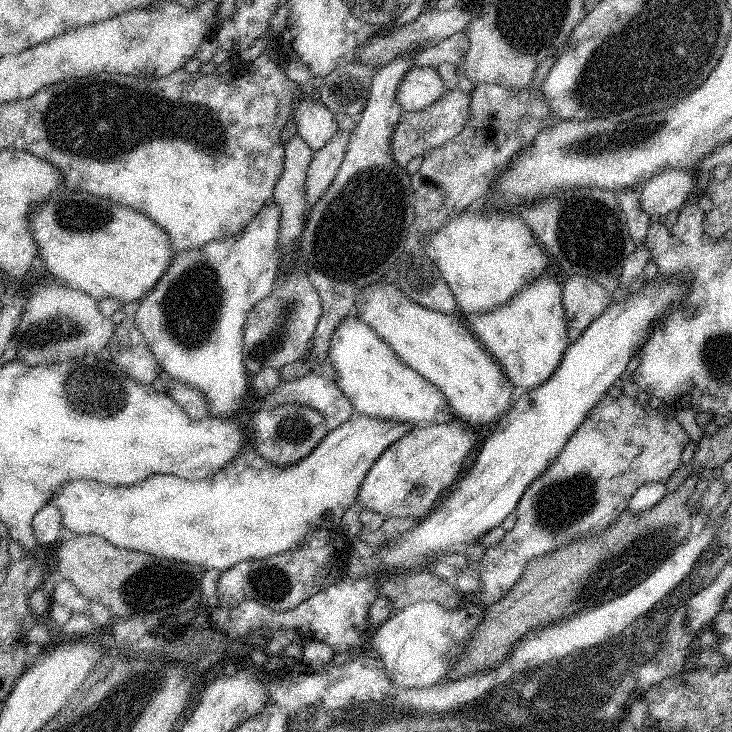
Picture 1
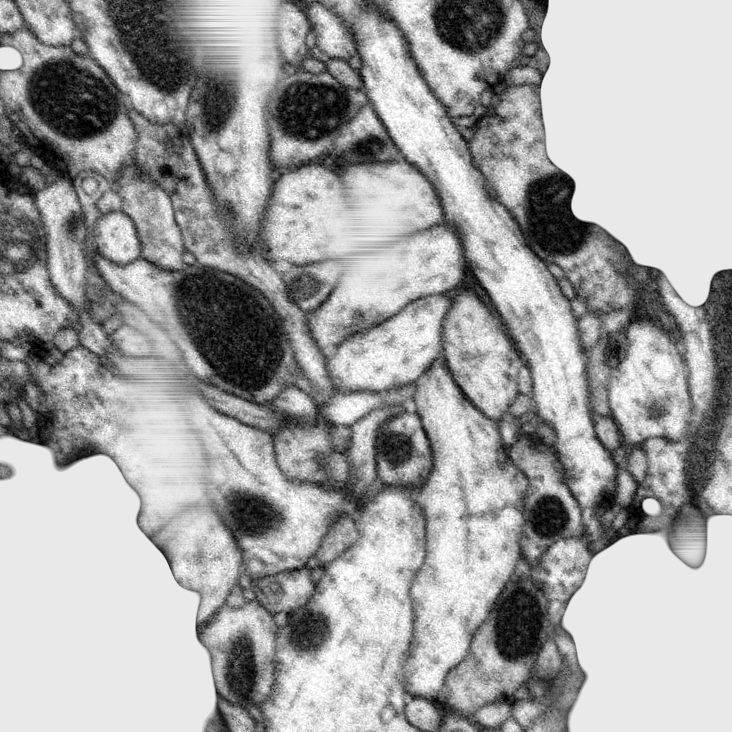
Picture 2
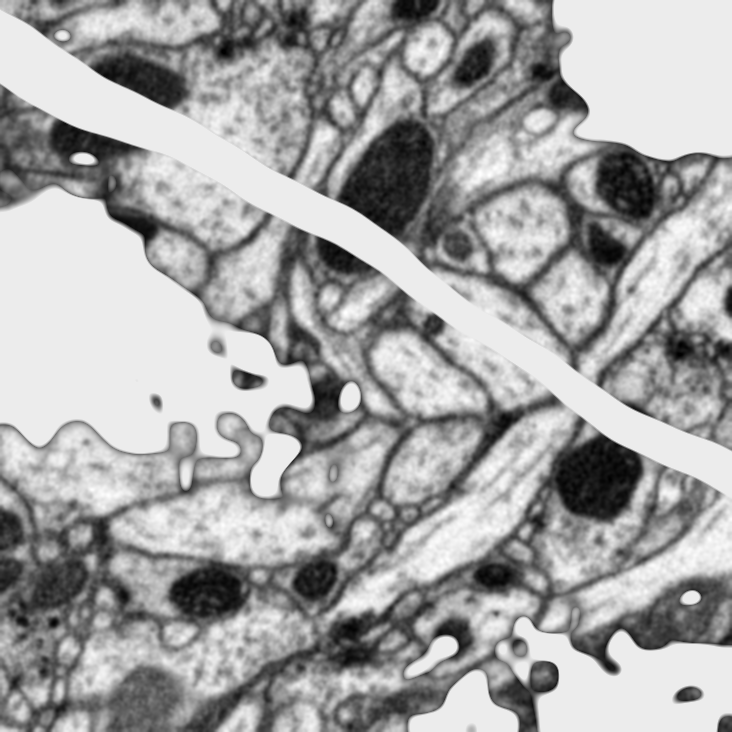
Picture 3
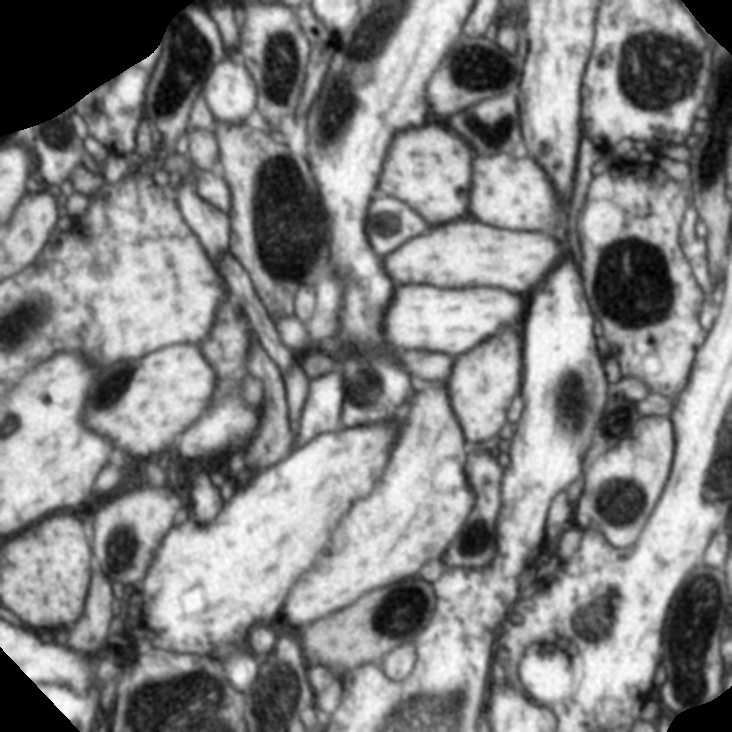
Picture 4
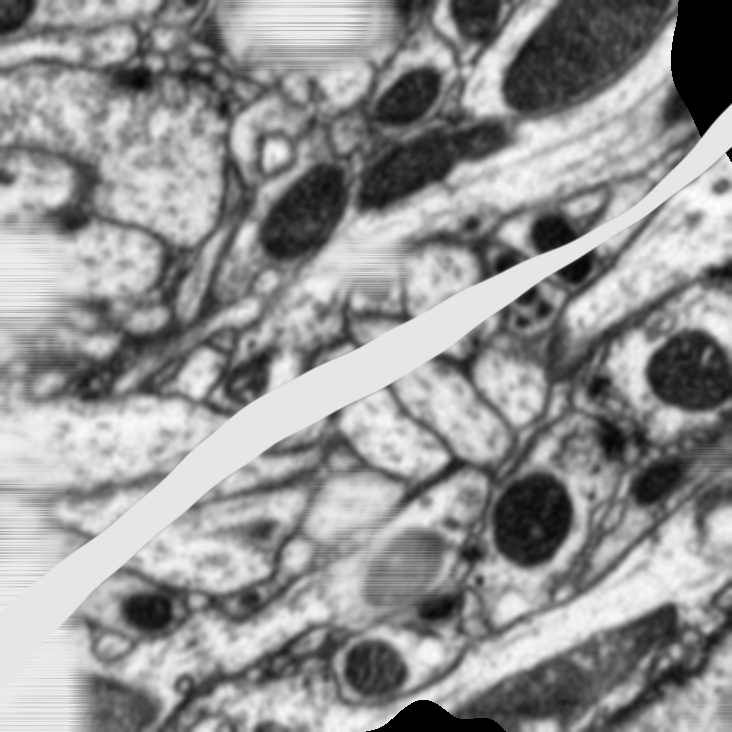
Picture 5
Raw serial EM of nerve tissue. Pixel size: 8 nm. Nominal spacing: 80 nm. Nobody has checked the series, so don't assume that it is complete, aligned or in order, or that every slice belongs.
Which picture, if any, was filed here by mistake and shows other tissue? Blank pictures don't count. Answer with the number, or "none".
none

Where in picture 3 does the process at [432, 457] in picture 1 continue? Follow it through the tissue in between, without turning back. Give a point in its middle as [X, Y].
[424, 464]

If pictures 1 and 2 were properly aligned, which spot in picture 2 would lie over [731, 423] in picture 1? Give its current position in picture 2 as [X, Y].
[527, 34]

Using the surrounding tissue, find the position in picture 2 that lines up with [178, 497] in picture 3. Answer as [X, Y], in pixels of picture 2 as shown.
[419, 606]

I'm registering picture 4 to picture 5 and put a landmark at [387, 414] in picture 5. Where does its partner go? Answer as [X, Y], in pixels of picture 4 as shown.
[445, 301]

